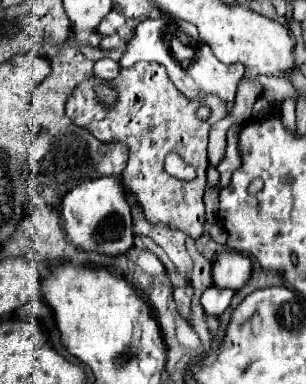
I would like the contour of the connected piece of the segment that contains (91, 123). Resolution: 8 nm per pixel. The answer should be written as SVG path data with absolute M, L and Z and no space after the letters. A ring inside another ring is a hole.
M138 62L128 70L120 70L120 74L112 80L120 98L118 104L108 110L108 106L100 104L96 96L88 96L94 90L94 84L88 80L80 82L68 104L66 114L76 120L76 124L88 128L102 142L124 142L130 150L128 166L122 172L124 186L136 194L146 218L150 222L160 222L174 226L186 232L192 238L200 238L204 234L204 184L206 184L206 168L208 168L208 130L214 122L222 120L228 110L226 104L218 96L208 96L206 100L188 100L176 86L168 80L166 70L158 62ZM200 106L210 108L210 116L200 120L196 110ZM176 152L182 160L196 168L198 176L194 180L178 180L164 170L164 158Z

